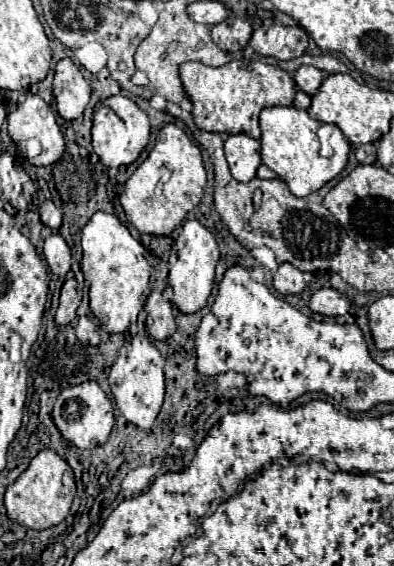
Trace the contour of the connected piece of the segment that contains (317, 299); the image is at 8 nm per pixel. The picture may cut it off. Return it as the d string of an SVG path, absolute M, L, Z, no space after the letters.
M319 289L311 295L311 301L309 301L309 309L313 313L327 315L327 317L345 315L349 307L351 303L347 301L347 297L335 289Z

